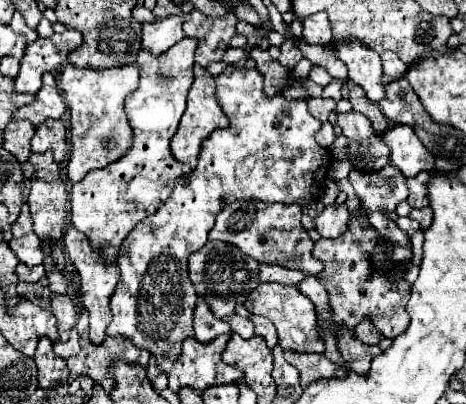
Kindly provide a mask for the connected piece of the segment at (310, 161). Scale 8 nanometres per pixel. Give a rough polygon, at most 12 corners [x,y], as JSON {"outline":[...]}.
{"outline":[[214,76],[230,126],[122,242],[108,336],[162,374],[194,338],[188,256],[236,200],[310,204],[306,100]]}

